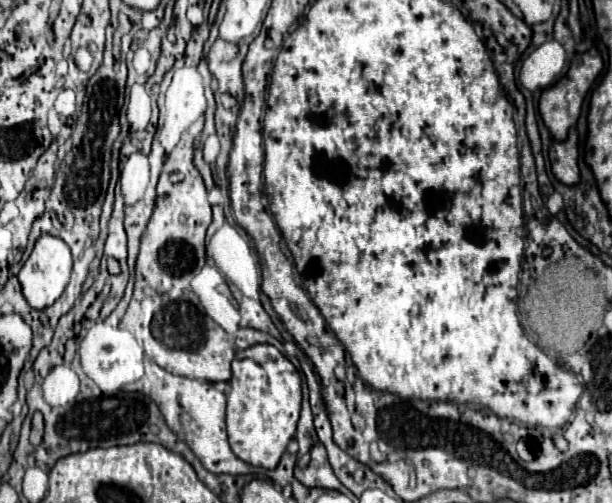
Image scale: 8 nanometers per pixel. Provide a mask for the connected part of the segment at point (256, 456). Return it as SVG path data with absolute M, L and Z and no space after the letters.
M256 344L246 349L246 358L232 362L226 426L232 452L246 464L276 468L288 442L296 434L302 410L302 378L296 366L274 346Z

